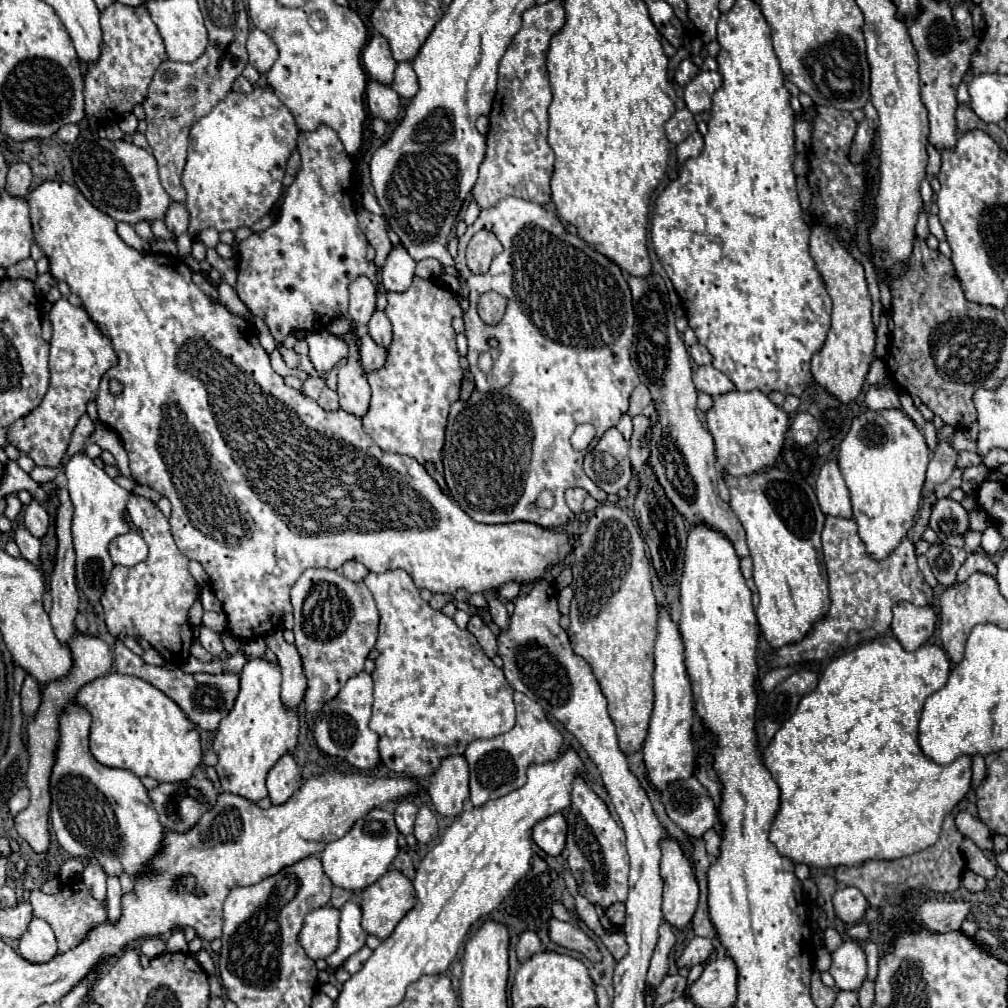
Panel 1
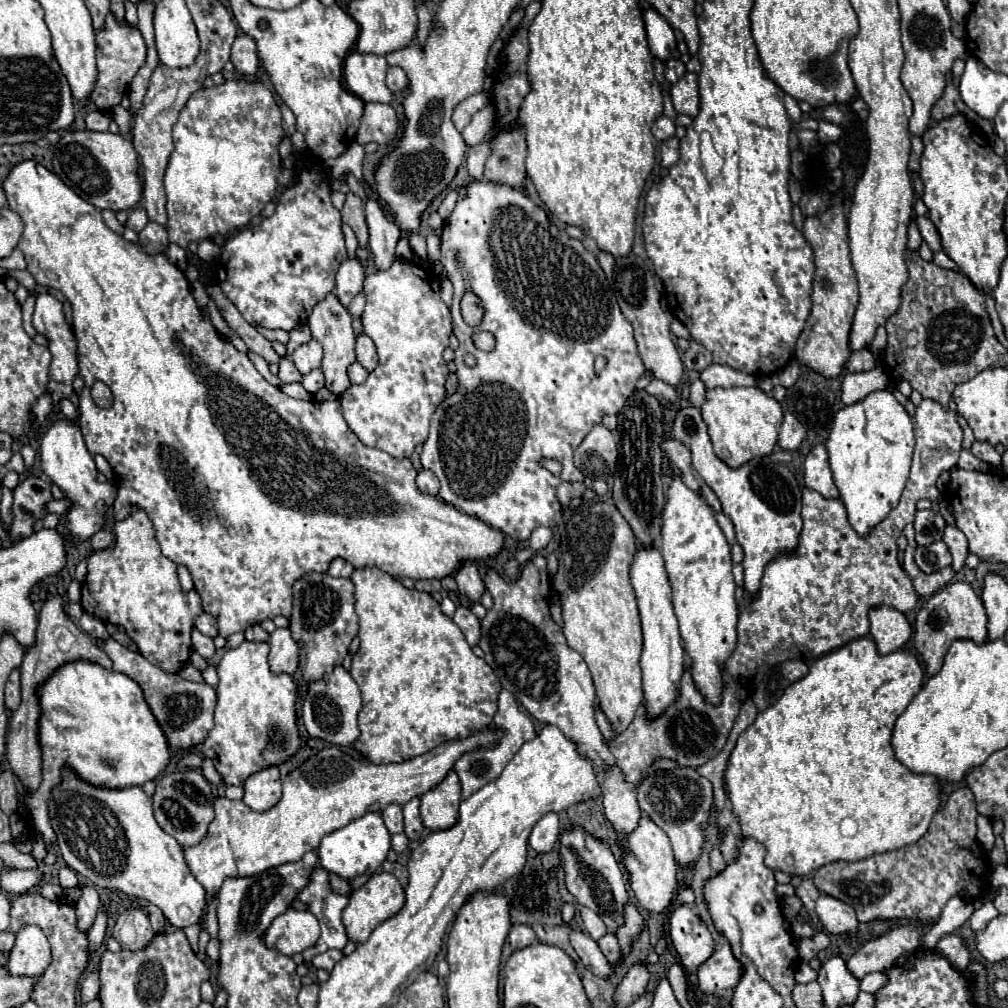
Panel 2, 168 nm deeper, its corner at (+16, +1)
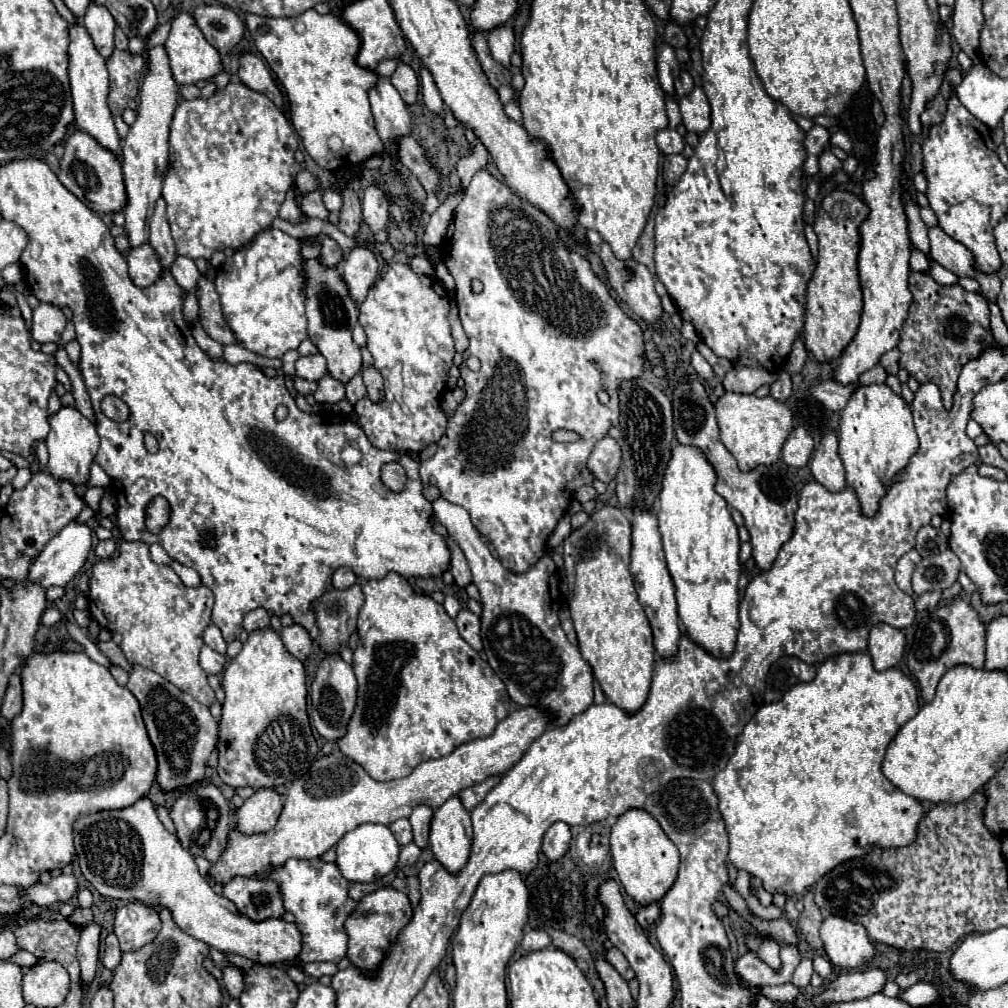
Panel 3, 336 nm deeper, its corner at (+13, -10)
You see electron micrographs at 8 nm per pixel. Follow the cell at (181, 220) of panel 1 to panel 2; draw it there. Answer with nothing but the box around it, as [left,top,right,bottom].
[138,223,168,255]

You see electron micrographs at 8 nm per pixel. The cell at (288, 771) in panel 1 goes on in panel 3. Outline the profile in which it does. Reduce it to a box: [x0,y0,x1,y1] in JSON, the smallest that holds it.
[235,788,283,836]

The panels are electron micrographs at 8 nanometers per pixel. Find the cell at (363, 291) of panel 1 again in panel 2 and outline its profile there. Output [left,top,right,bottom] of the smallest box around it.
[334,259,364,307]

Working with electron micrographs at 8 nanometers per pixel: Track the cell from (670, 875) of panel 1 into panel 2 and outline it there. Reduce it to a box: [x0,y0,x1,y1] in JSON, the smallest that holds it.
[622,817,678,915]

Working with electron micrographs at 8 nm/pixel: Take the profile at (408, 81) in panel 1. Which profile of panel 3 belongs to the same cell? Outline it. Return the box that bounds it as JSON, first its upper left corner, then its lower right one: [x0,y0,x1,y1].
[391,62,419,104]

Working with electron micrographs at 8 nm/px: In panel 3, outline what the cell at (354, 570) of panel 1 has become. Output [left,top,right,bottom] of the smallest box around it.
[333,568,357,590]

